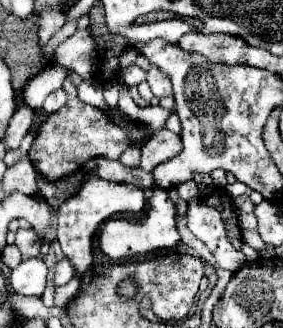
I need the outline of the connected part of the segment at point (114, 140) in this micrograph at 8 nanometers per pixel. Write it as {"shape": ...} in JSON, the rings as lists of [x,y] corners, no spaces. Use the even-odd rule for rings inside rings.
{"shape":[[[70,70],[66,72],[66,80],[62,88],[68,94],[66,106],[48,116],[48,120],[40,126],[40,132],[28,150],[28,158],[32,160],[36,172],[50,182],[62,180],[64,176],[78,172],[84,166],[84,162],[90,158],[102,156],[102,158],[118,160],[120,154],[130,146],[130,140],[122,128],[118,128],[102,110],[78,98]]]}

